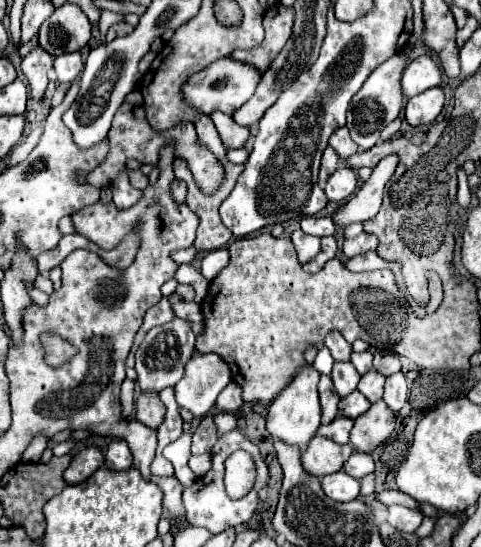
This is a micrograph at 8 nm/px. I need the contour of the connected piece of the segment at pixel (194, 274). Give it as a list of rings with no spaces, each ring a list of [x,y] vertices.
[[[182,264],[174,276],[180,284],[190,284],[194,288],[195,302],[200,304],[206,298],[208,292],[208,280],[192,266],[192,264]]]

